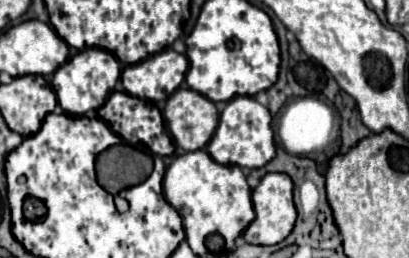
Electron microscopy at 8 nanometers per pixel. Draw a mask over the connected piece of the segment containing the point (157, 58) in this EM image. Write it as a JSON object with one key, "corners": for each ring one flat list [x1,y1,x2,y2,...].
{"corners":[[167,48,163,52,147,56,143,62,127,66,121,72,121,84,131,96,163,102,181,86,187,68,187,58]]}

